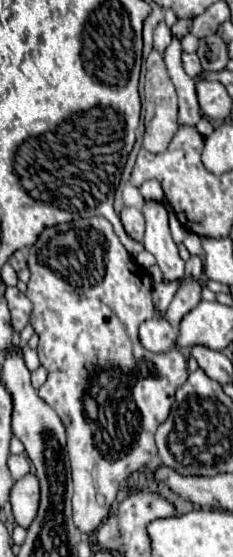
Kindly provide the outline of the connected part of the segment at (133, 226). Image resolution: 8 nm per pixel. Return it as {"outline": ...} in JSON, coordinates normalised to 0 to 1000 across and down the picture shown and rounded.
{"outline":[[[528,372],[519,382],[511,382],[528,404],[536,404],[536,415],[605,433],[614,429],[614,415],[622,415],[622,393],[614,393],[614,382],[588,375],[588,372]]]}

